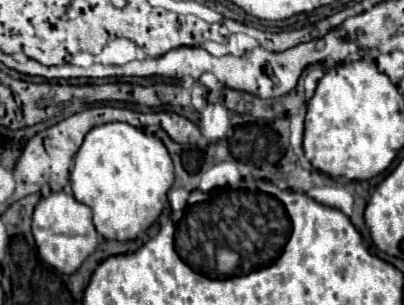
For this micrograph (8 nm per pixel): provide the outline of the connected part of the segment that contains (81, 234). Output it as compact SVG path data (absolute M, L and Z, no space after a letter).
M63 191L51 193L37 203L32 216L32 233L39 257L65 275L75 273L99 245L99 233L91 221L91 209Z

